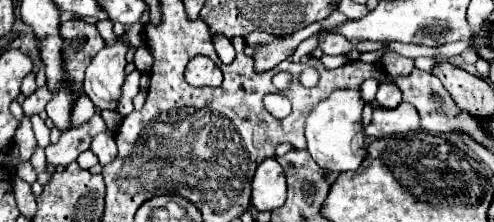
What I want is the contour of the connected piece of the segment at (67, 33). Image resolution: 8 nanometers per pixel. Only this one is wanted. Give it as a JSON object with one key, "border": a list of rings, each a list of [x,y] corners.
{"border":[[[80,19],[62,23],[62,37],[64,37],[64,65],[66,73],[72,81],[76,97],[82,93],[84,71],[92,57],[106,45],[100,37],[96,25],[88,25]]]}

